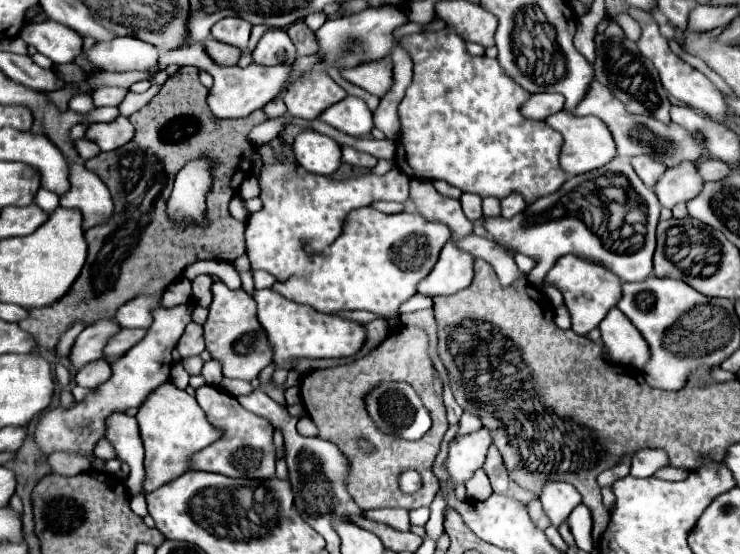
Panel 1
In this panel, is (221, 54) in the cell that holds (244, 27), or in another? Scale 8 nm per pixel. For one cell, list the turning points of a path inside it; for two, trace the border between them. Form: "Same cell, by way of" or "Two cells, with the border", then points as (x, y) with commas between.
Two cells, with the border (211, 37), (214, 37), (216, 40), (218, 40), (218, 42), (223, 42), (224, 44), (235, 46), (236, 48), (239, 48), (242, 51)

